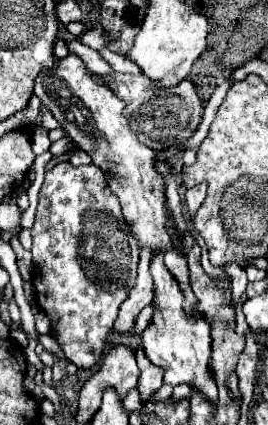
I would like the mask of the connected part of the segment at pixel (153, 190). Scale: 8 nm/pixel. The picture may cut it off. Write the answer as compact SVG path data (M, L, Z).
M69 53L59 59L53 69L43 69L35 79L35 95L53 113L67 135L91 155L93 163L109 175L109 187L113 195L121 201L123 217L131 223L133 235L141 245L151 247L151 251L163 251L167 269L175 275L185 293L185 311L195 309L195 295L189 285L189 269L185 255L175 251L171 235L165 231L165 179L155 169L155 151L141 145L137 135L131 131L125 115L123 101L105 85L93 79L93 73L85 67L79 55Z

